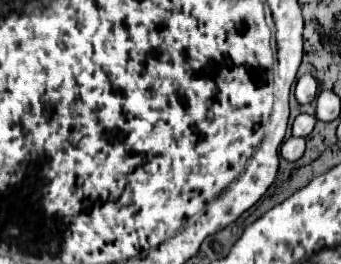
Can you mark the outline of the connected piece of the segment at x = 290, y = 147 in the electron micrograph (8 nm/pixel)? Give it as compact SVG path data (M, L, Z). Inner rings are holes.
M288 138L284 144L282 144L282 158L286 158L288 162L296 162L298 158L302 158L304 154L304 148L306 148L306 138Z

